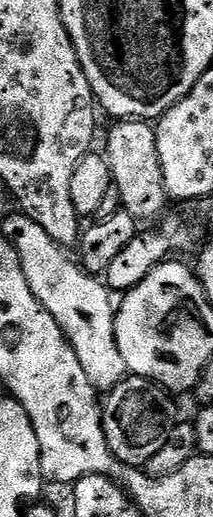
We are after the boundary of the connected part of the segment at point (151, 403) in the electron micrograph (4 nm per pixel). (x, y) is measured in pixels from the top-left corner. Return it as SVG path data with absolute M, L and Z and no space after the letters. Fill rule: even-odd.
M126 376L104 395L101 402L101 427L107 436L109 451L117 457L118 463L145 467L151 456L155 456L155 452L167 444L167 436L171 436L178 417L177 410L169 399L172 397L156 381L153 382Z

